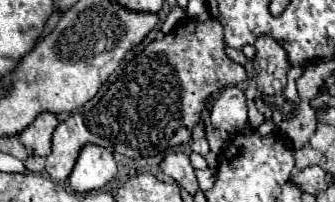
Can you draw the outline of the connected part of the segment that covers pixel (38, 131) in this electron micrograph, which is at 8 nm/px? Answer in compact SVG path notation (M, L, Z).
M40 113L32 125L28 125L20 135L20 143L24 147L30 147L34 149L34 155L42 155L46 157L50 153L50 137L52 137L52 131L56 129L58 125L58 115L54 113Z

